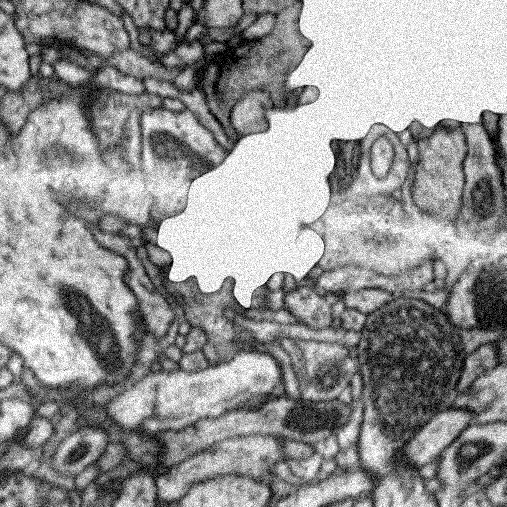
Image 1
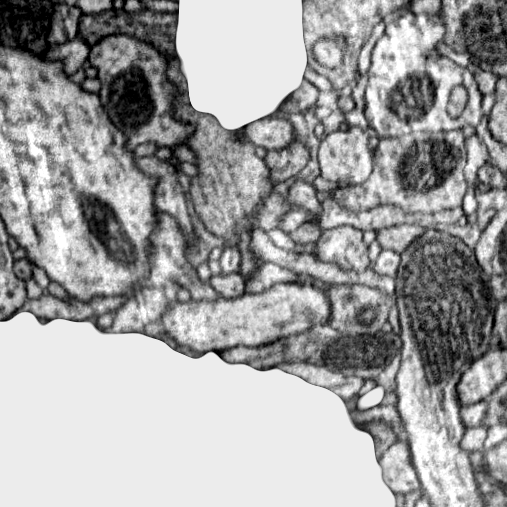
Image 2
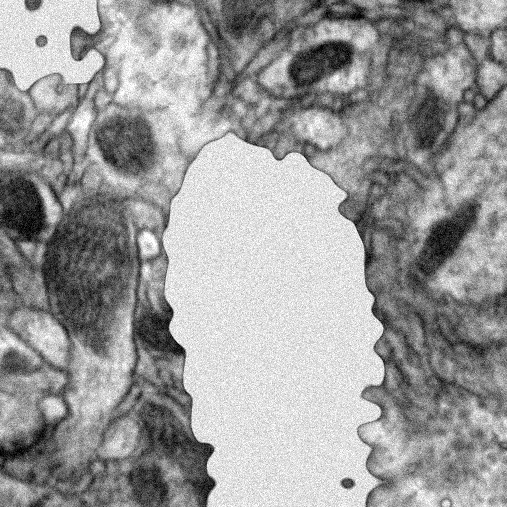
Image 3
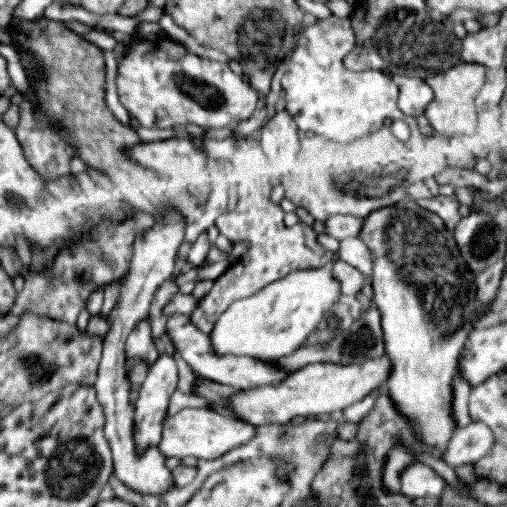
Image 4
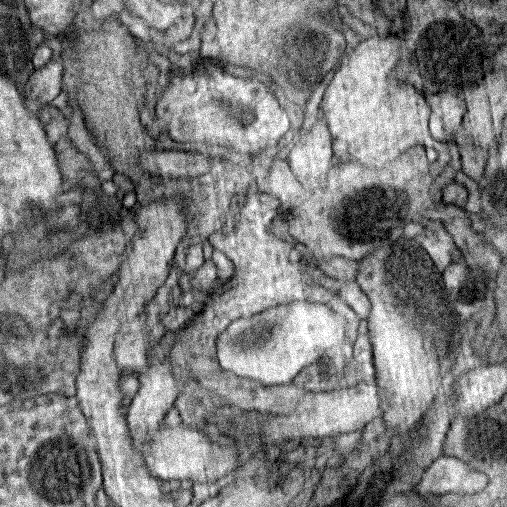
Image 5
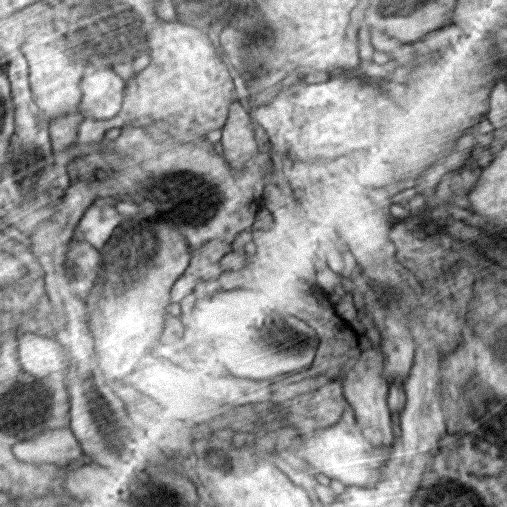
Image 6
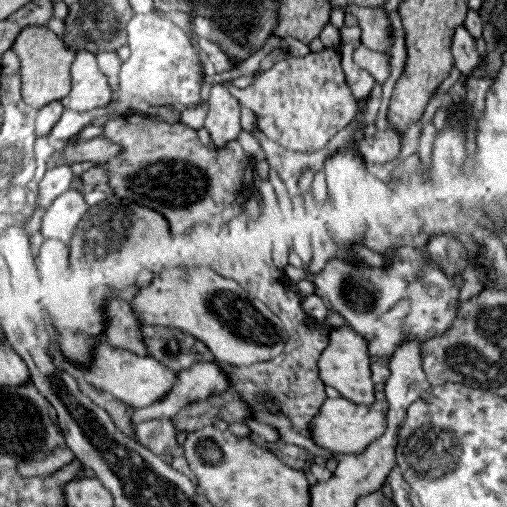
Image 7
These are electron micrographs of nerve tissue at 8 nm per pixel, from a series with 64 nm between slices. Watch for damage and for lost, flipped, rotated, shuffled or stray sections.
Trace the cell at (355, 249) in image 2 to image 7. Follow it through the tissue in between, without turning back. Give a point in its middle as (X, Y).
(282, 395)

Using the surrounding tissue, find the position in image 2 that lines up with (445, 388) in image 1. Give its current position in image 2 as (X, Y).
(476, 335)

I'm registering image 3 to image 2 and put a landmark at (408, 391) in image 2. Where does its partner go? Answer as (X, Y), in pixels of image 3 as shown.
(124, 366)

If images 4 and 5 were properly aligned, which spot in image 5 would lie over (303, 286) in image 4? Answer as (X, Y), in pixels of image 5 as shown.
(300, 321)

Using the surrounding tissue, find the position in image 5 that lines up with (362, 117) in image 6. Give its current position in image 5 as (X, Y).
(186, 110)

